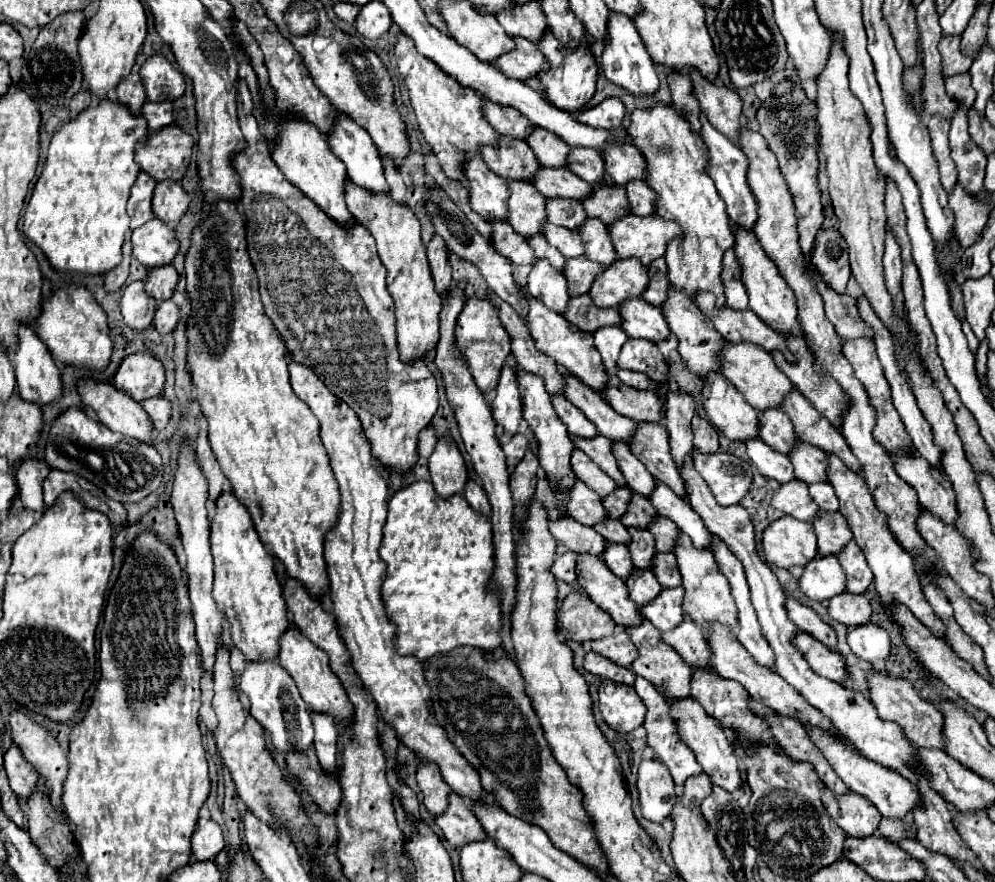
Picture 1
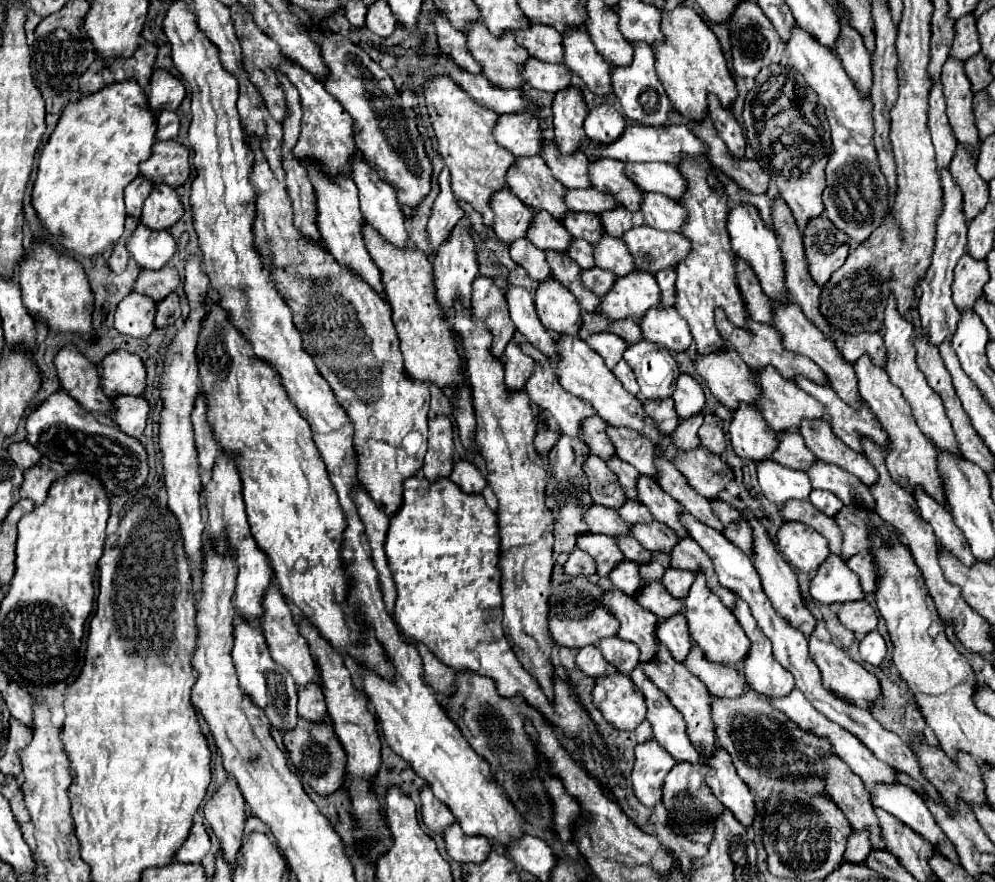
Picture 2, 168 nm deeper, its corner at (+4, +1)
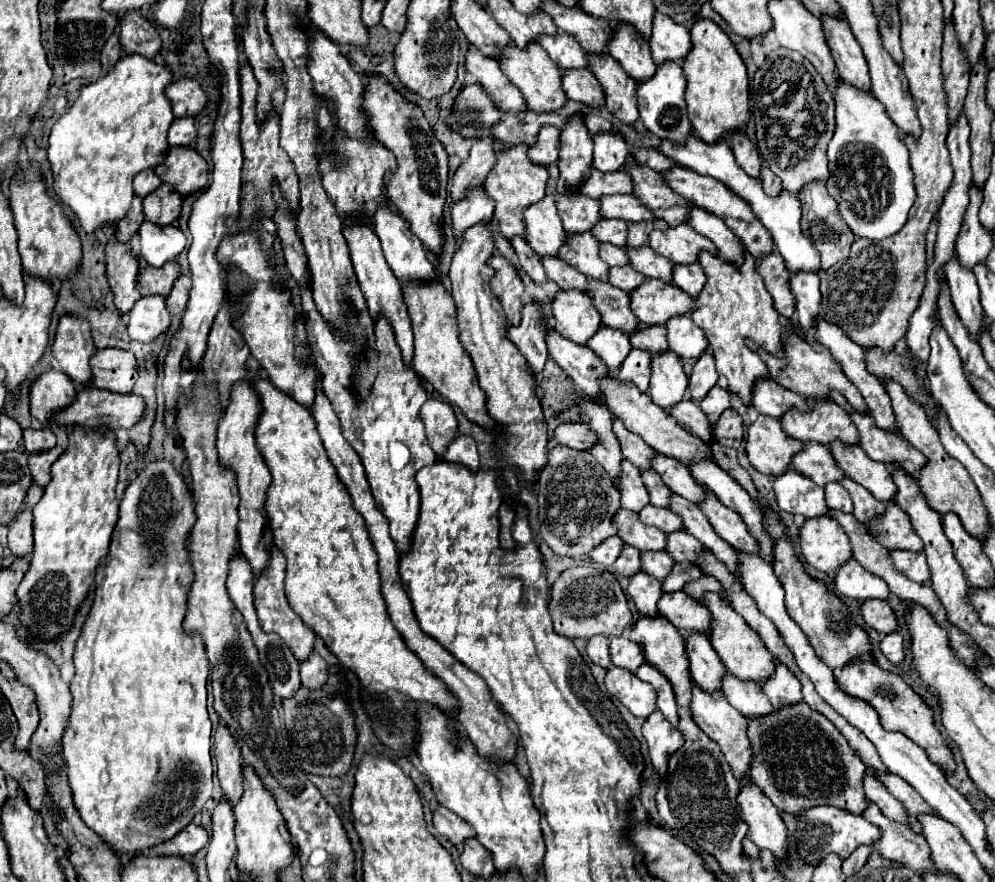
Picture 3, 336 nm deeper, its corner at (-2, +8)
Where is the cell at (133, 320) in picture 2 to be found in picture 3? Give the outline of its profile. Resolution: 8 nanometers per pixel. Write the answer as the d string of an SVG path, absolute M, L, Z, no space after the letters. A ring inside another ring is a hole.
M144 296L128 314L128 334L138 342L152 342L170 328L164 296Z

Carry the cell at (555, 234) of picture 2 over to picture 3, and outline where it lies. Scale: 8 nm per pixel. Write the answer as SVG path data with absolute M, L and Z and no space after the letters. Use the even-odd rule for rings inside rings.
M590 232L574 234L574 236L570 234L566 246L560 248L560 258L566 260L576 270L584 272L586 276L608 282L610 266L604 264L604 260L600 260L598 250L600 250L600 242Z

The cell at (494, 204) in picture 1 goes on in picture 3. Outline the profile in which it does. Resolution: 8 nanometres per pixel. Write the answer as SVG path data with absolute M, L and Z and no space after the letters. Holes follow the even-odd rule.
M558 162L546 168L551 176L546 188L546 198L530 206L524 212L524 220L528 228L528 244L532 246L532 250L538 252L538 256L542 258L558 258L558 250L566 244L566 230L562 228L562 220L558 216L553 196L559 178Z

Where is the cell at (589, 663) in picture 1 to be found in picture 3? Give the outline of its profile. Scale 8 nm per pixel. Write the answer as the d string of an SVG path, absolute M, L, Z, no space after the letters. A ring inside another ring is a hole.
M586 564L568 568L552 584L550 614L554 620L556 634L572 638L572 640L590 638L586 646L586 654L594 664L602 668L612 666L606 636L620 636L632 624L632 612L628 608L628 598L616 580L616 574L610 570L596 570ZM596 634L604 634L604 636L596 636Z

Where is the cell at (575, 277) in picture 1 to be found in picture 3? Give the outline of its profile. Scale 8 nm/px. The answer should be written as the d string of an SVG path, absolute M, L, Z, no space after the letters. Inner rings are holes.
M616 266L616 268L610 268L610 284L624 290L624 292L632 292L636 290L642 282L646 280L644 274L636 272L632 266Z

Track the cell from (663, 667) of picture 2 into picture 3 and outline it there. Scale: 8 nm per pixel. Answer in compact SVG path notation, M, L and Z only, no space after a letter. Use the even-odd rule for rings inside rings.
M698 686L692 690L692 704L690 704L692 716L696 720L696 724L706 732L708 738L712 738L714 742L718 742L726 762L730 764L734 776L738 780L750 776L750 764L752 764L752 748L750 748L750 740L746 734L748 728L748 720L734 708L728 704L728 700L722 696L718 700L714 700L712 696L708 696L706 692L702 692Z

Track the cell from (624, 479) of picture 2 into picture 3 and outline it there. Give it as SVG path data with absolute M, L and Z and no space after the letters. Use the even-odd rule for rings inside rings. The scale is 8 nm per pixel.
M648 470L642 474L642 480L650 492L650 502L658 508L666 508L668 506L668 496L672 496L672 490L664 484L664 480L660 478L658 472Z

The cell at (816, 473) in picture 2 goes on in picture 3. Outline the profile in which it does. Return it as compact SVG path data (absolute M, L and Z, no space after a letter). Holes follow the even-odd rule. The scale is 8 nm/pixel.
M842 478L840 484L850 492L852 500L854 500L854 516L862 524L870 524L872 518L878 518L884 512L886 504L874 500L874 496L870 492L866 492L866 488L862 488L860 484L854 484L850 478Z

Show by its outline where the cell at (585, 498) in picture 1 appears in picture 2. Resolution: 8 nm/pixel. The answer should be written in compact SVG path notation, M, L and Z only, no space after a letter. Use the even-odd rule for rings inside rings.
M598 503L590 505L584 511L582 521L588 525L590 533L602 533L602 535L624 535L630 531L630 525L618 517L614 509L602 507Z

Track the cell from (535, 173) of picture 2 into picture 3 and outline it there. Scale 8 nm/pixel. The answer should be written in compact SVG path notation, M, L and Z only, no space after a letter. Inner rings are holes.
M554 192L554 198L558 202L558 214L564 222L564 230L570 234L590 232L604 218L600 212L600 202L582 196L580 192L568 192L568 194Z

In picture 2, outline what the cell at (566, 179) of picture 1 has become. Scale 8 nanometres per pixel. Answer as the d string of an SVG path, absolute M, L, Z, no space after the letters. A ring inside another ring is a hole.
M588 187L586 191L582 189L566 189L566 207L570 207L570 211L586 211L586 213L600 213L600 211L608 211L612 207L616 207L618 203L614 201L612 195L600 193L594 187Z

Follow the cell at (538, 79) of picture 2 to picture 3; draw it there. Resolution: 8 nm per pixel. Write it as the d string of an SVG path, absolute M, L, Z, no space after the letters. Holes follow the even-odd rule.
M564 70L564 92L570 100L588 104L590 108L602 108L604 104L604 90L600 88L600 82L592 74L592 70Z

